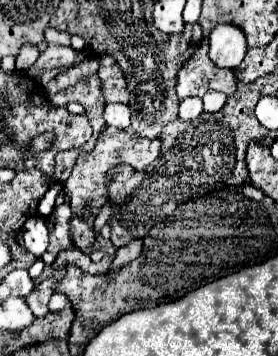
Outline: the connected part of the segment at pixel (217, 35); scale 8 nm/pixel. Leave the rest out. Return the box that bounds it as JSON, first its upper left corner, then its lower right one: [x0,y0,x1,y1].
[208,24,248,68]

